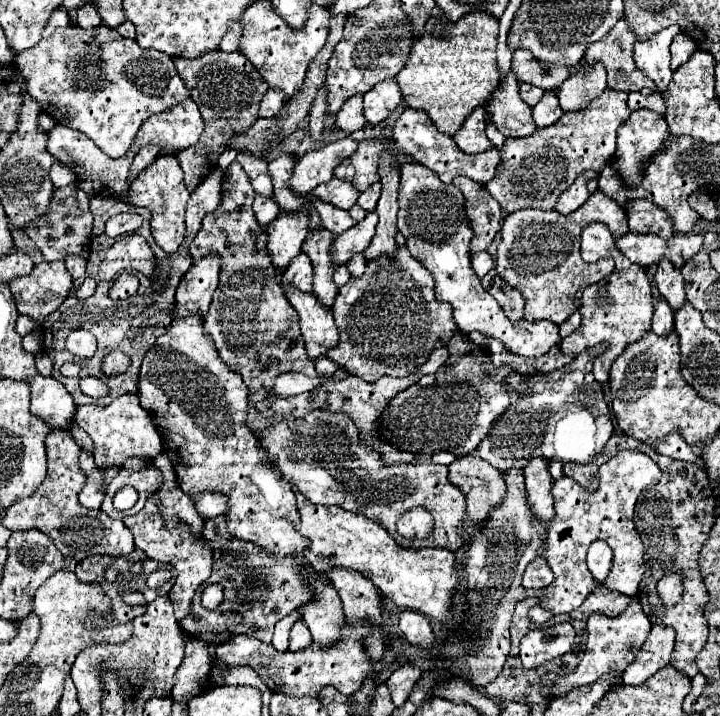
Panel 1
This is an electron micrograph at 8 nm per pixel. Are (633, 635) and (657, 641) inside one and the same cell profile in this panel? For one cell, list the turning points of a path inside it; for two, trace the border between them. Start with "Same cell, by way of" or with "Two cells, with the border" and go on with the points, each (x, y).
Two cells, with the border (621, 677), (627, 665), (630, 665), (636, 659), (639, 649), (649, 636), (652, 625)

